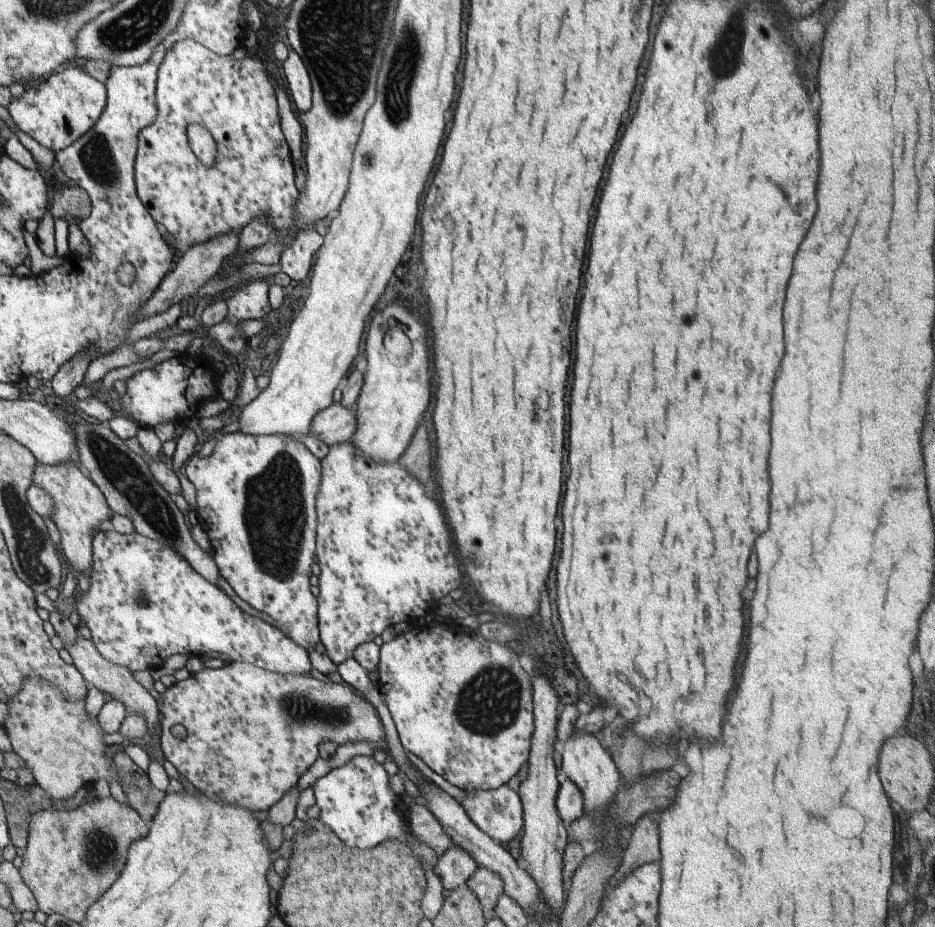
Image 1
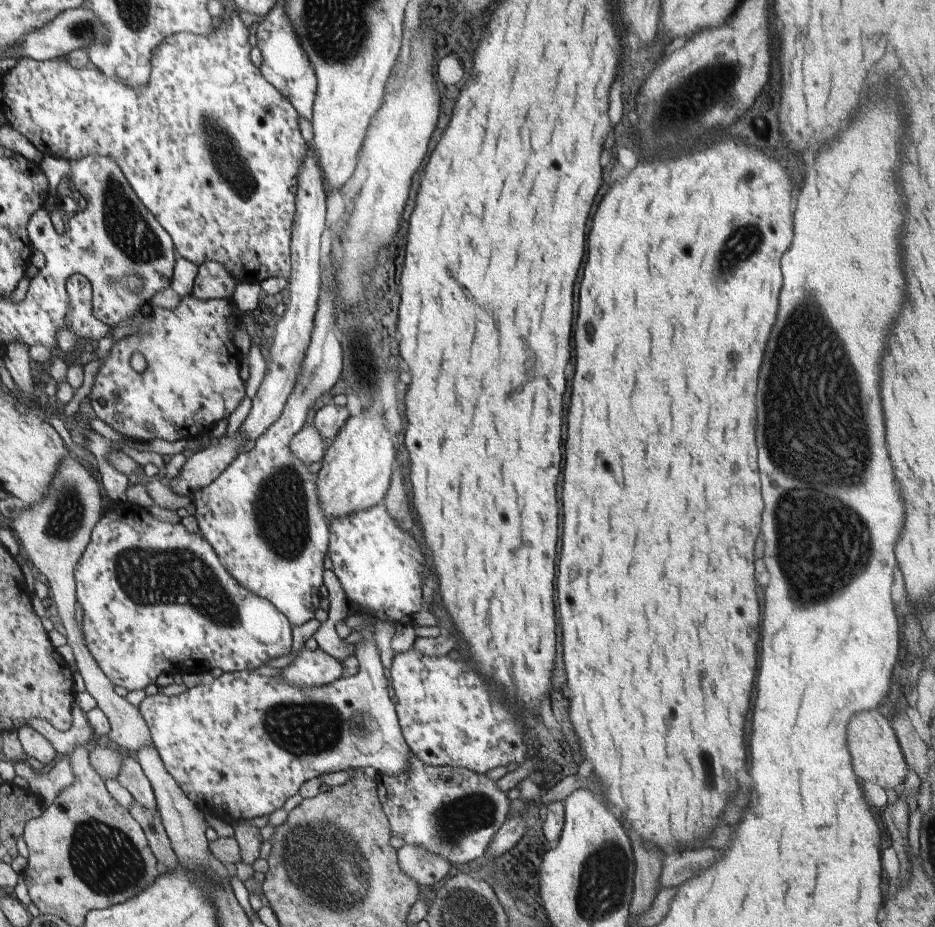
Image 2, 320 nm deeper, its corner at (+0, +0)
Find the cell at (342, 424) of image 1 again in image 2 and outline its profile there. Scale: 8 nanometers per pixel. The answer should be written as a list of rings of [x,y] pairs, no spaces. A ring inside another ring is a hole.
[[[314,426],[302,427],[290,443],[291,451],[307,465],[320,462],[325,450],[328,448],[326,440],[320,436],[319,430]]]

